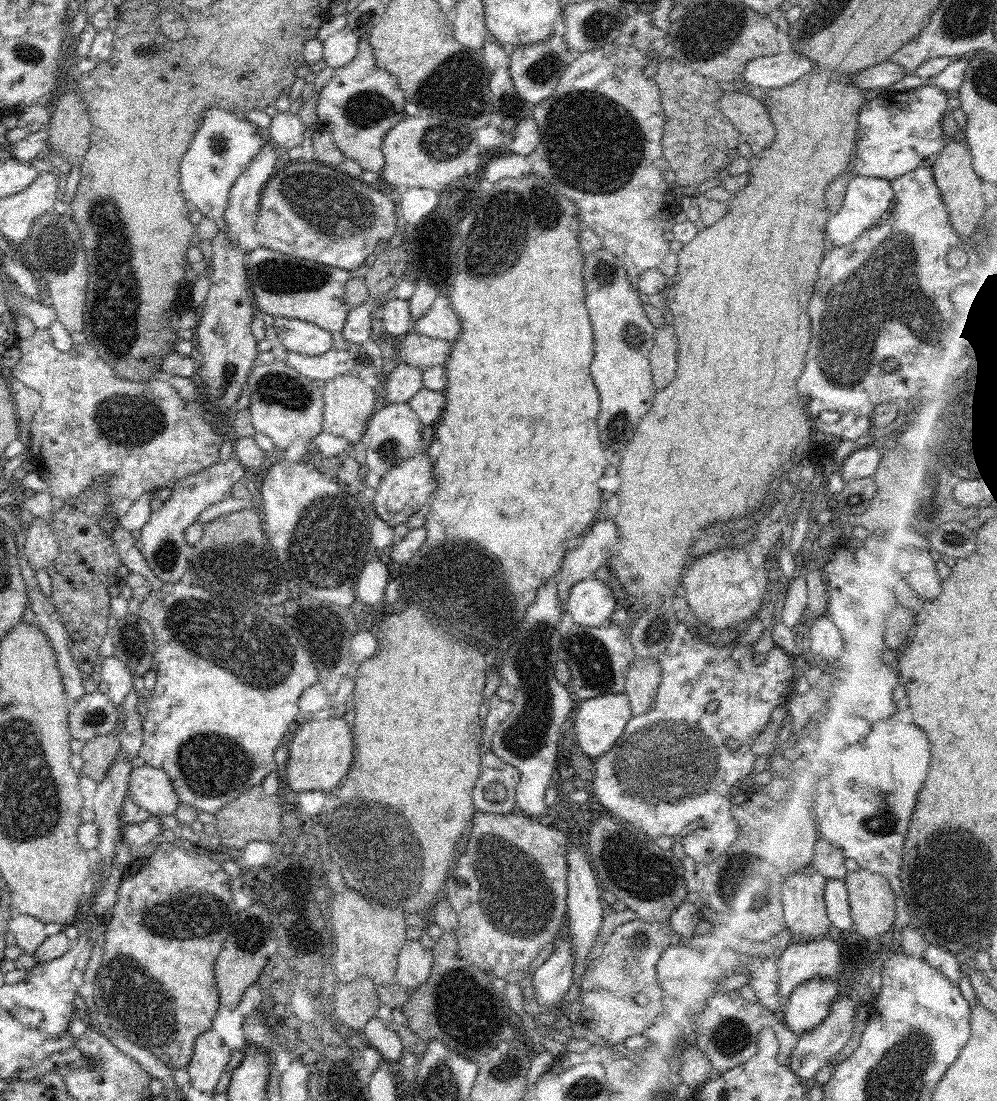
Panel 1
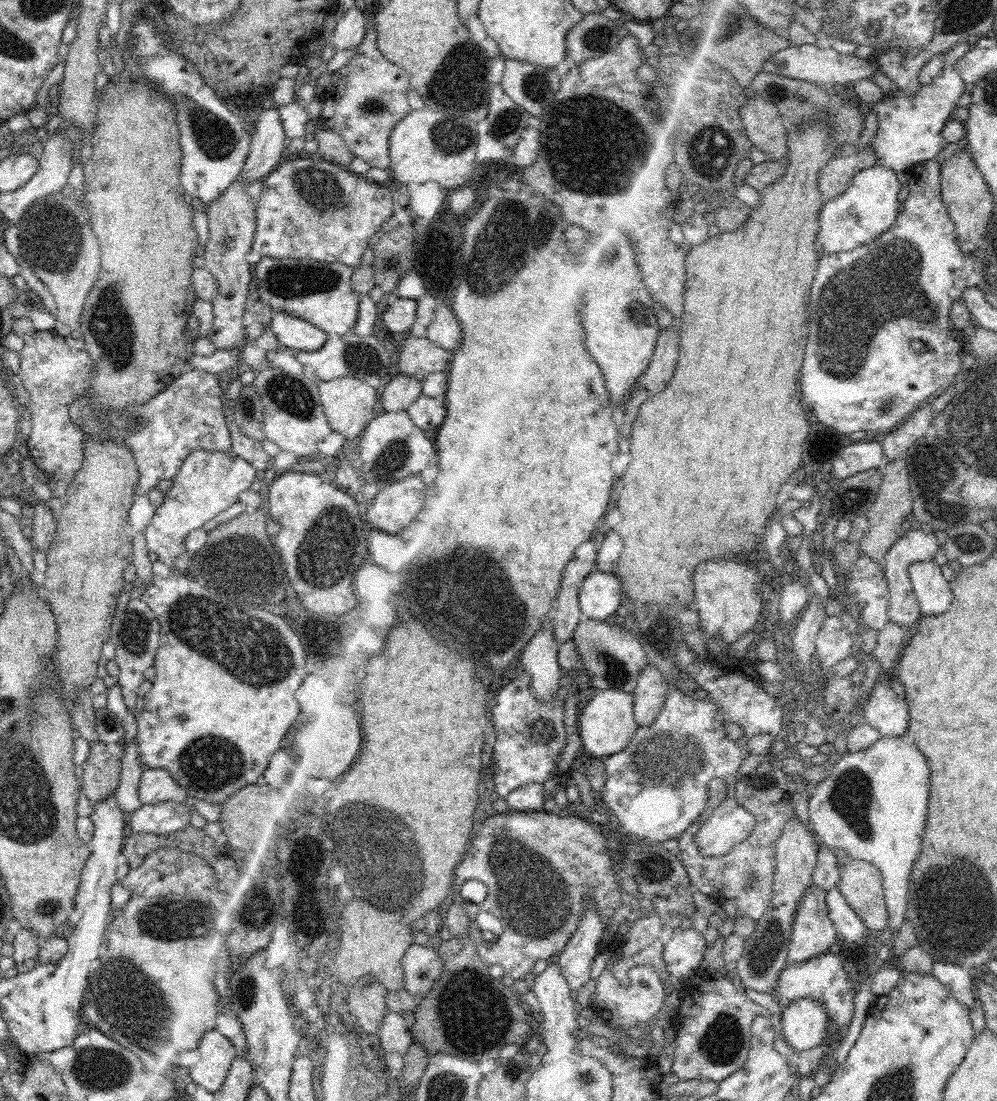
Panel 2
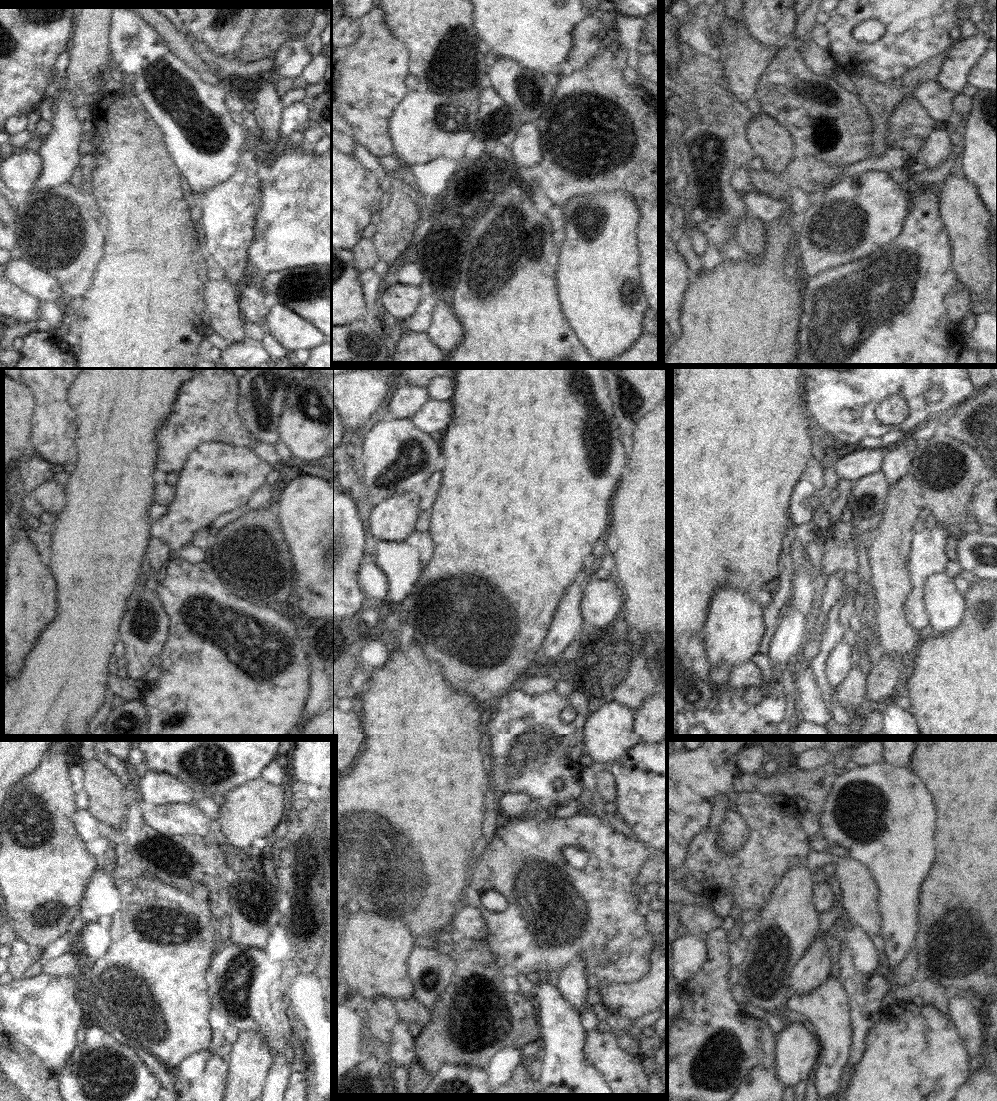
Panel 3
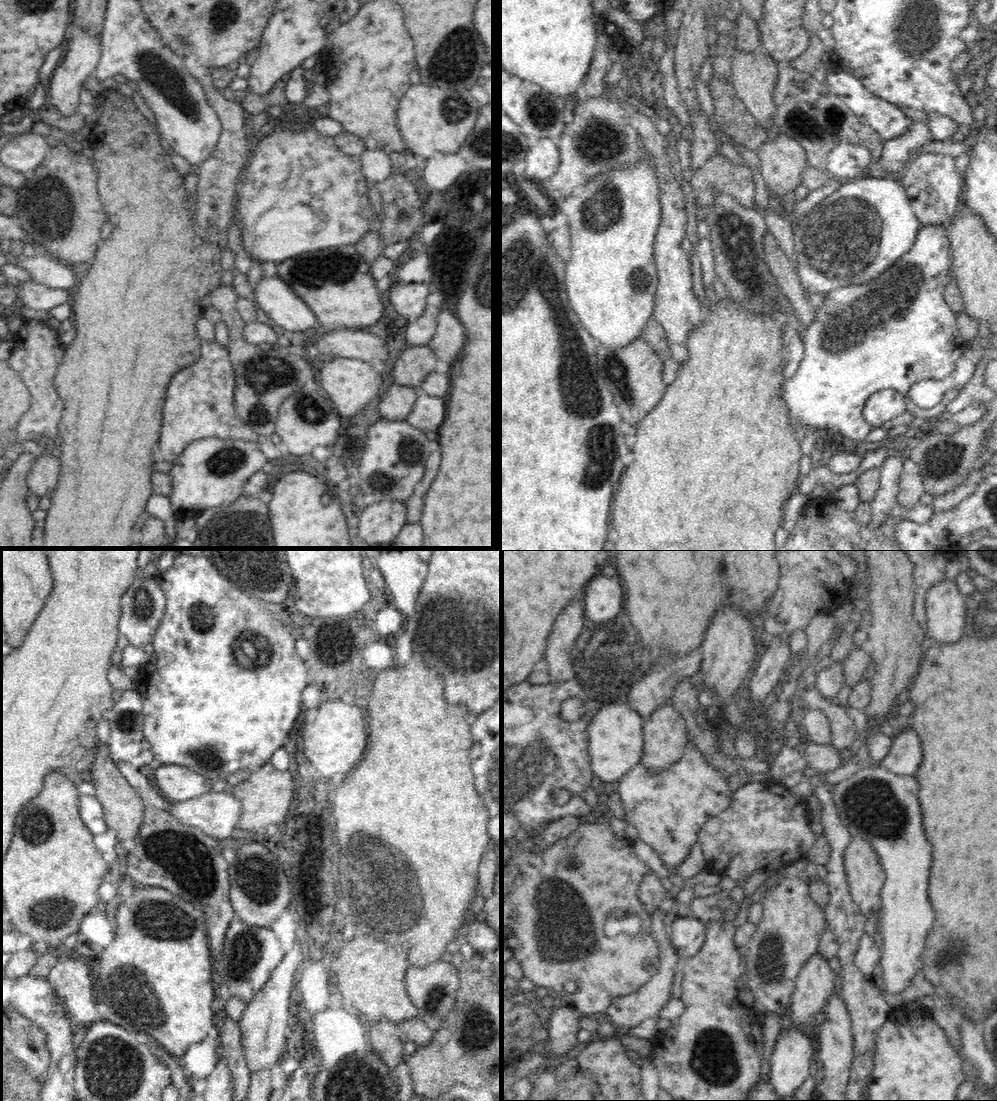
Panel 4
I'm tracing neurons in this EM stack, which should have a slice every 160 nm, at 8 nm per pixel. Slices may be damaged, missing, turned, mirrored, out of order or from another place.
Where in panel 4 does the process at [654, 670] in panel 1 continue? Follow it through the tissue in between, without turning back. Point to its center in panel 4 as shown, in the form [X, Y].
[665, 739]

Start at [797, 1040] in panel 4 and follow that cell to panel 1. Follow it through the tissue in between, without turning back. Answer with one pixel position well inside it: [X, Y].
[809, 1004]

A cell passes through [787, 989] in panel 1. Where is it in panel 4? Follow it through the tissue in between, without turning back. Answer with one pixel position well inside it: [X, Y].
[836, 1051]

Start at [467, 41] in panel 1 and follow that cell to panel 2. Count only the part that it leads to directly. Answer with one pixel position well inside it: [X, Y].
[467, 2]

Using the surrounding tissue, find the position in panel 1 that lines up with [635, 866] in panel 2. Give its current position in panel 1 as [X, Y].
[630, 875]

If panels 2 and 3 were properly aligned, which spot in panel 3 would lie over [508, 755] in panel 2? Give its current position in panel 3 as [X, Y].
[510, 751]

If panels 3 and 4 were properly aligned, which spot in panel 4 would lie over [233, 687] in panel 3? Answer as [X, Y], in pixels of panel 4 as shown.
[231, 685]

